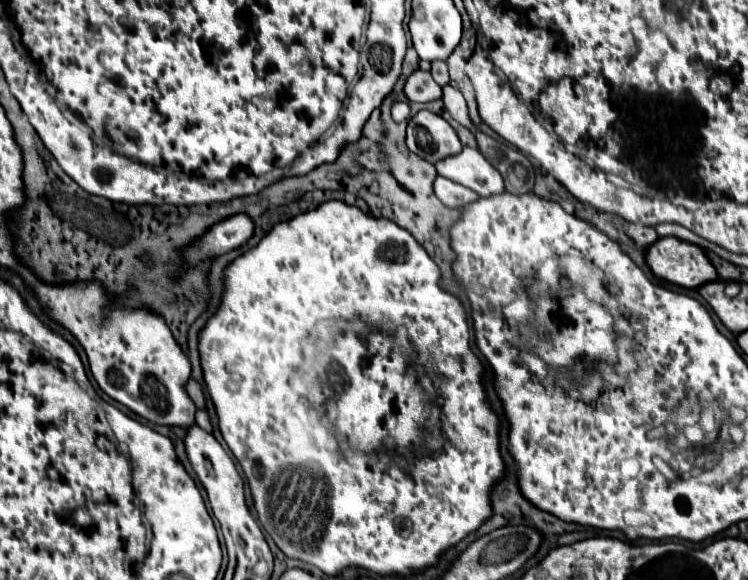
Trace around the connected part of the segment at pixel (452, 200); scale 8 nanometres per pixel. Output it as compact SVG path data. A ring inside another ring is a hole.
M438 176L436 182L434 182L434 194L440 198L440 202L444 206L458 208L458 210L472 204L472 202L476 202L480 198L474 190L464 188L464 186L460 186L460 184L456 184L456 182L448 180L448 178L442 178L442 176Z

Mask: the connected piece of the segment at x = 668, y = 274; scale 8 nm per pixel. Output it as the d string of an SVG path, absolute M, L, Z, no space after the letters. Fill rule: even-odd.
M658 238L644 258L656 278L684 288L700 288L716 280L716 270L704 250L676 238Z

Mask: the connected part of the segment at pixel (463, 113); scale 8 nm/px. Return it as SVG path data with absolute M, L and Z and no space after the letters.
M444 86L442 92L444 92L444 94L442 94L442 100L444 100L444 106L446 106L448 114L450 114L458 124L462 124L462 126L468 128L470 132L474 132L476 126L472 124L472 120L470 120L470 116L468 116L468 106L466 106L466 100L464 100L462 92L456 90L456 88L452 88L452 86Z

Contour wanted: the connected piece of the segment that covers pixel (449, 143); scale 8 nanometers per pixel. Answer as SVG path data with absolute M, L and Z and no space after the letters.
M420 110L410 118L406 146L432 164L462 152L462 142L454 128L442 116L430 110Z

